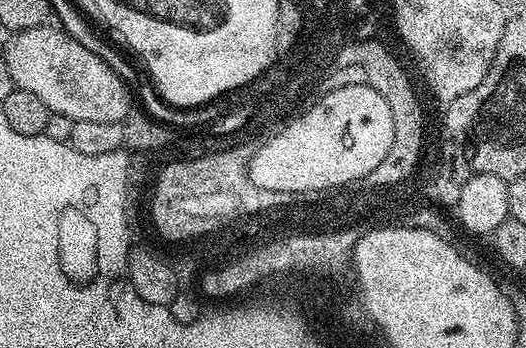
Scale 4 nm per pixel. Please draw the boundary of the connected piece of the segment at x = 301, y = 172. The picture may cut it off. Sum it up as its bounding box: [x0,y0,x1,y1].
[250,84,393,193]

